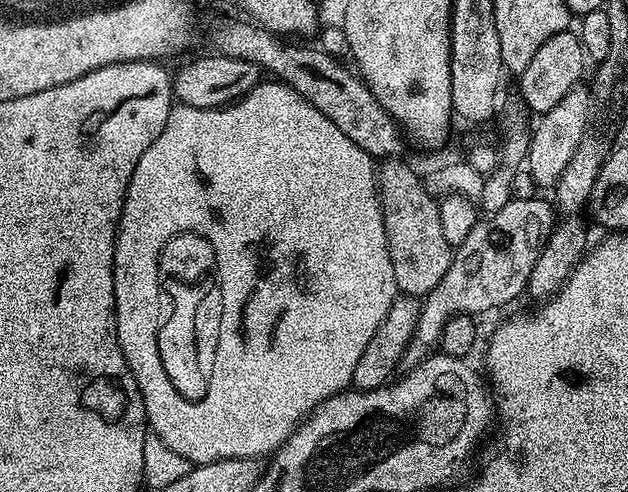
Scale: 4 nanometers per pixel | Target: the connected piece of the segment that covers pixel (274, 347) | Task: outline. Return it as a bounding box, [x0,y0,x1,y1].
[110,82,398,466]

